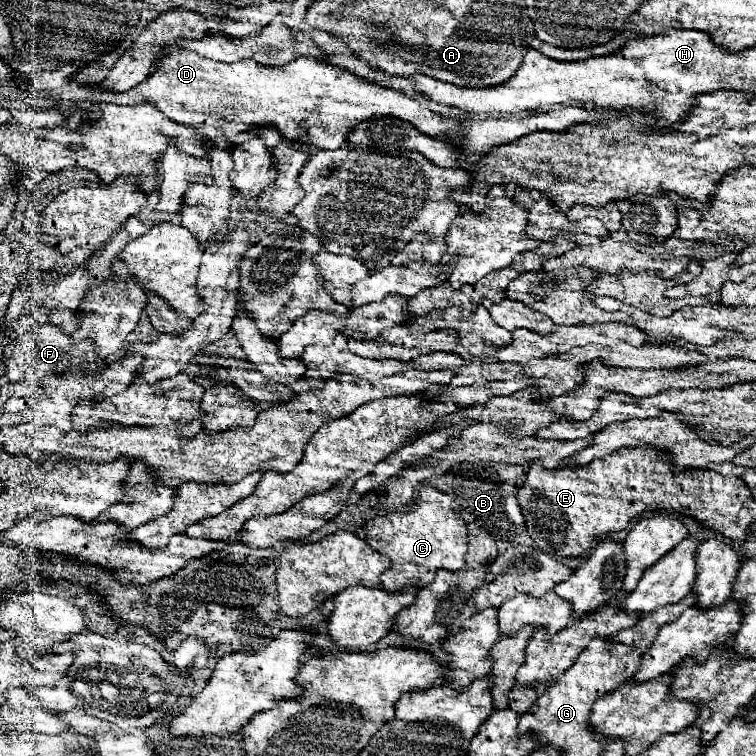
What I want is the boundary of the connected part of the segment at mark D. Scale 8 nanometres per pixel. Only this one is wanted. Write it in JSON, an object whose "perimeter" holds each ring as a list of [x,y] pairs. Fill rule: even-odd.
{"perimeter":[[[185,49],[171,53],[165,61],[161,61],[157,71],[151,73],[147,81],[143,81],[141,85],[137,85],[137,87],[133,87],[125,93],[113,93],[113,91],[101,91],[99,87],[91,89],[91,87],[77,85],[69,93],[65,93],[61,99],[77,101],[77,103],[117,103],[117,105],[149,103],[149,105],[157,107],[161,113],[165,113],[169,119],[173,119],[181,125],[193,125],[195,129],[201,129],[211,139],[215,139],[215,137],[235,137],[237,133],[243,133],[245,129],[249,129],[249,125],[261,125],[261,121],[273,121],[273,125],[277,125],[277,129],[281,129],[281,135],[285,135],[289,141],[307,143],[307,145],[317,147],[317,149],[339,149],[345,143],[345,129],[349,129],[349,125],[357,125],[357,121],[367,121],[369,117],[397,117],[397,119],[411,123],[421,133],[429,133],[429,135],[453,133],[453,129],[465,129],[465,135],[467,135],[465,145],[469,145],[469,161],[465,161],[465,165],[475,165],[477,157],[481,157],[481,153],[485,153],[485,149],[489,149],[489,145],[505,145],[505,143],[511,143],[511,141],[515,141],[523,135],[535,133],[535,131],[565,131],[573,125],[587,123],[589,117],[595,117],[599,121],[609,121],[617,115],[613,111],[589,111],[585,107],[563,107],[563,109],[533,115],[533,117],[527,117],[527,119],[499,117],[499,119],[485,119],[485,121],[455,121],[455,119],[443,119],[441,115],[429,111],[421,101],[413,101],[399,91],[385,89],[385,87],[379,87],[379,85],[369,83],[369,81],[361,81],[353,73],[343,71],[339,67],[331,67],[323,61],[313,59],[313,57],[299,57],[291,63],[285,63],[285,65],[279,65],[279,67],[269,67],[269,65],[261,65],[261,63],[255,63],[255,61],[237,61],[237,63],[229,65],[229,63],[219,63],[219,61],[201,57],[197,53],[189,53]],[[203,115],[211,115],[217,123],[203,123]]]}

